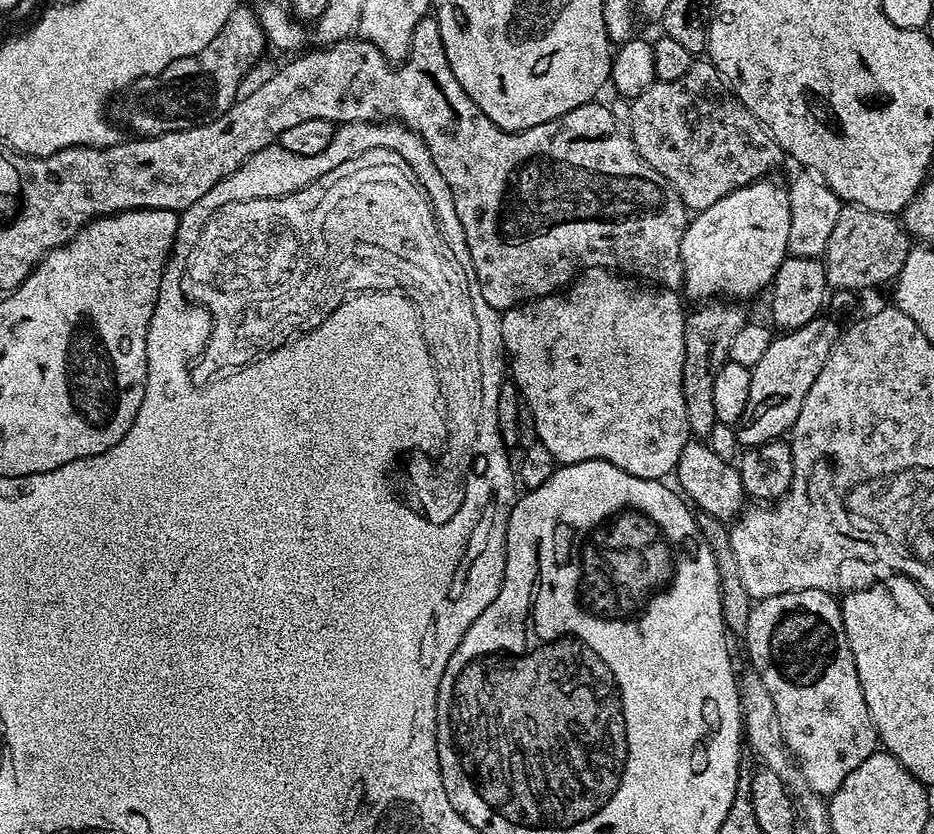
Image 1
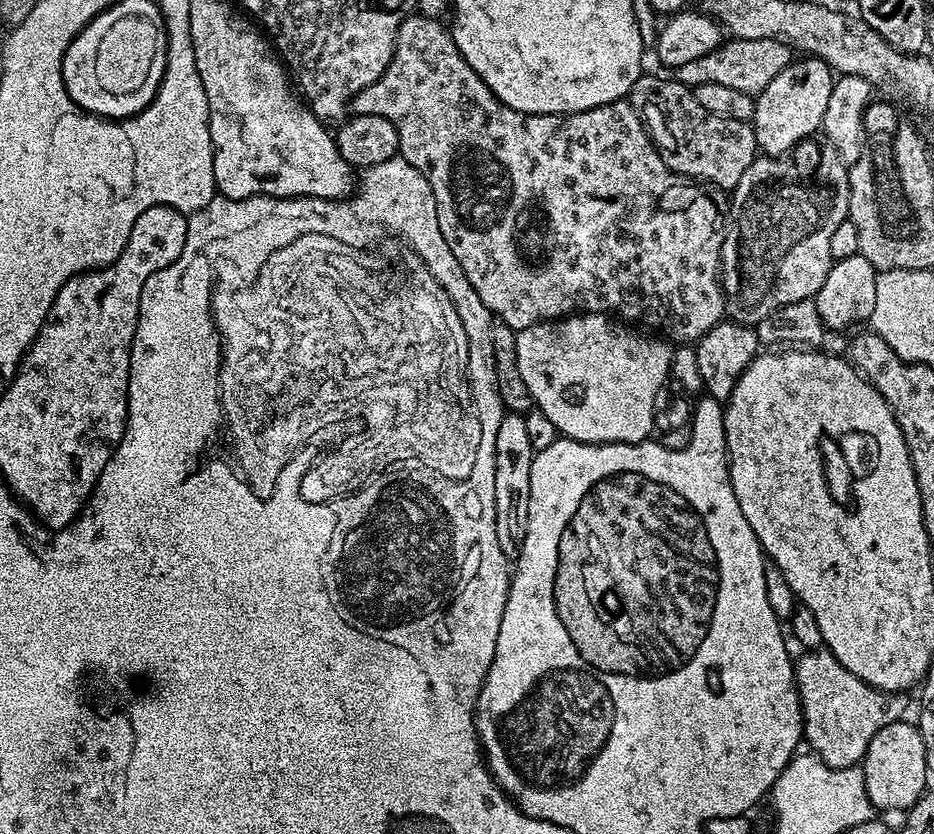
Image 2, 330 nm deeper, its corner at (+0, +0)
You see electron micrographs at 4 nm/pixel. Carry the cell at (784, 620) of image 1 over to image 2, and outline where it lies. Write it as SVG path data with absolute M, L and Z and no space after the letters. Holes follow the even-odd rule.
M827 647L805 651L800 661L795 661L796 689L800 695L800 709L804 715L803 739L811 751L831 768L854 768L863 761L870 746L870 738L896 720L905 719L908 696L882 692L862 682Z

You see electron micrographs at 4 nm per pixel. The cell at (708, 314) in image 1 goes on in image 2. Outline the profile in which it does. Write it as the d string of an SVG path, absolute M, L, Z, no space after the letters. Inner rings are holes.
M809 138L800 144L795 144L786 156L757 155L750 170L746 170L746 174L742 174L742 182L738 182L738 186L731 189L730 192L730 215L726 220L724 245L720 251L719 281L724 289L724 306L729 321L755 326L760 323L762 318L766 318L766 314L774 314L774 310L778 310L790 302L802 302L815 297L822 282L826 282L826 274L830 274L834 263L830 254L830 238L833 237L835 228L842 226L842 222L848 219L848 203L850 202L848 169L849 165L844 157L840 156L836 147L827 138Z

